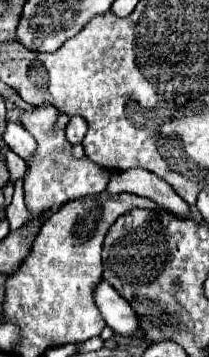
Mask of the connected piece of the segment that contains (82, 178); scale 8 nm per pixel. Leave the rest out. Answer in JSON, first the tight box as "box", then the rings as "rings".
{"box":[21,105,111,219],"rings":[[[51,105],[35,107],[33,111],[25,111],[21,117],[21,123],[25,129],[37,139],[37,155],[29,163],[29,171],[25,177],[25,205],[31,213],[31,219],[43,215],[47,209],[57,209],[65,201],[81,199],[87,195],[97,195],[107,189],[111,171],[101,169],[87,157],[75,159],[71,155],[71,145],[65,139],[63,131],[53,131],[53,125],[57,121],[59,113]]]}

